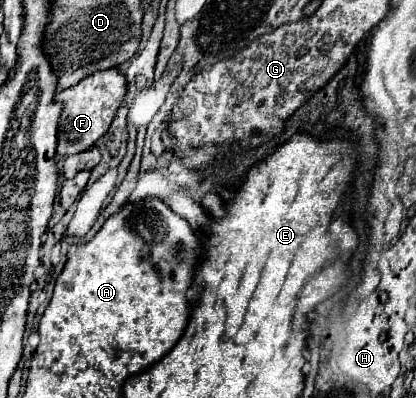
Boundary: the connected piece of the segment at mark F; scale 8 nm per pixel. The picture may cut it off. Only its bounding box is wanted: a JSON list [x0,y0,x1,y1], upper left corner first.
[55,68,127,158]

